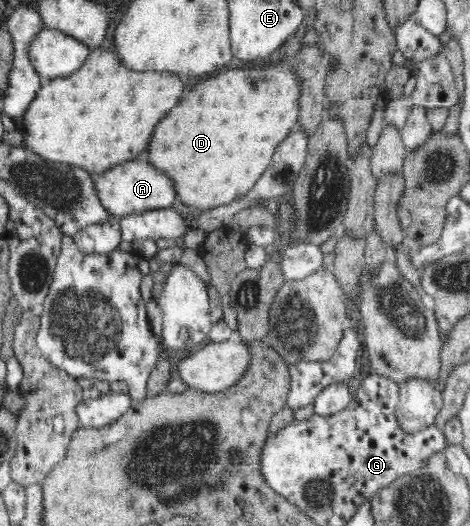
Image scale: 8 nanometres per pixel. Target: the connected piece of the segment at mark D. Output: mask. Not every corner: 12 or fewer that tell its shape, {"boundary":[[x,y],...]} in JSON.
{"boundary":[[289,62],[185,89],[144,154],[197,212],[299,122]]}

